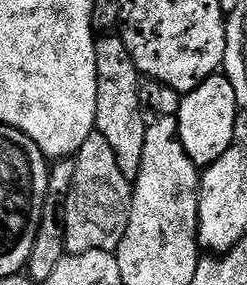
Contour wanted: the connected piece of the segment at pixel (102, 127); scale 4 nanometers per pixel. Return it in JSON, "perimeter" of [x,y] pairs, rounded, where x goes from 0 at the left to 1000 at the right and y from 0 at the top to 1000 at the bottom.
{"perimeter":[[[429,116],[389,147],[389,425],[393,470],[453,509],[486,607],[530,635],[559,625],[567,565],[583,565],[583,481],[599,421],[571,404],[567,375],[567,256],[518,158],[502,158],[490,119]]]}

